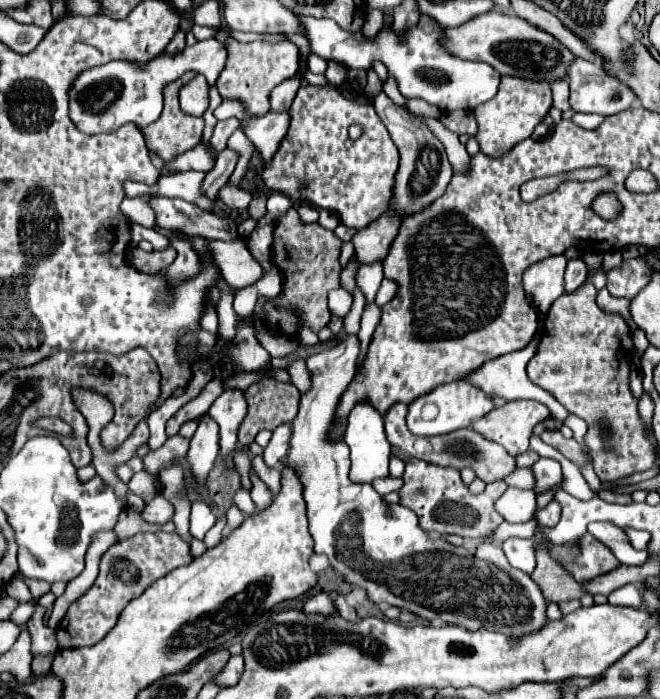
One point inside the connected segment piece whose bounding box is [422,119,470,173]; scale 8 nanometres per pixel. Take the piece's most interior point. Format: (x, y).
(458, 157)

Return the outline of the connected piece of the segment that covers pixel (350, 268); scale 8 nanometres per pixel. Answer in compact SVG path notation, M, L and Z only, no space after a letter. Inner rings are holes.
M352 255L350 257L350 261L348 261L348 265L344 267L344 271L342 271L342 287L346 289L346 291L354 291L354 287L356 287L356 271L358 271L358 267L360 267L360 261L358 261L358 257L356 255Z

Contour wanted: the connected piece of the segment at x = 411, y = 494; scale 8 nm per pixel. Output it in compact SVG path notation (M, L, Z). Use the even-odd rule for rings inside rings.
M404 457L404 487L400 489L400 503L412 509L418 515L420 527L432 535L460 535L476 541L486 541L496 527L504 521L502 515L496 513L496 499L508 489L504 481L488 483L480 495L472 495L468 487L462 483L460 473L452 467L436 467L432 463L424 463L422 459Z

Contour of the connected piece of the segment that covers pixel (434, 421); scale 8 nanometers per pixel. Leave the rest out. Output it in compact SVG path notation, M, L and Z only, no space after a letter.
M452 381L446 385L436 387L432 393L418 397L408 405L408 429L414 435L444 435L462 427L470 427L476 419L484 417L488 411L494 409L494 395L480 391L476 385L462 381Z

